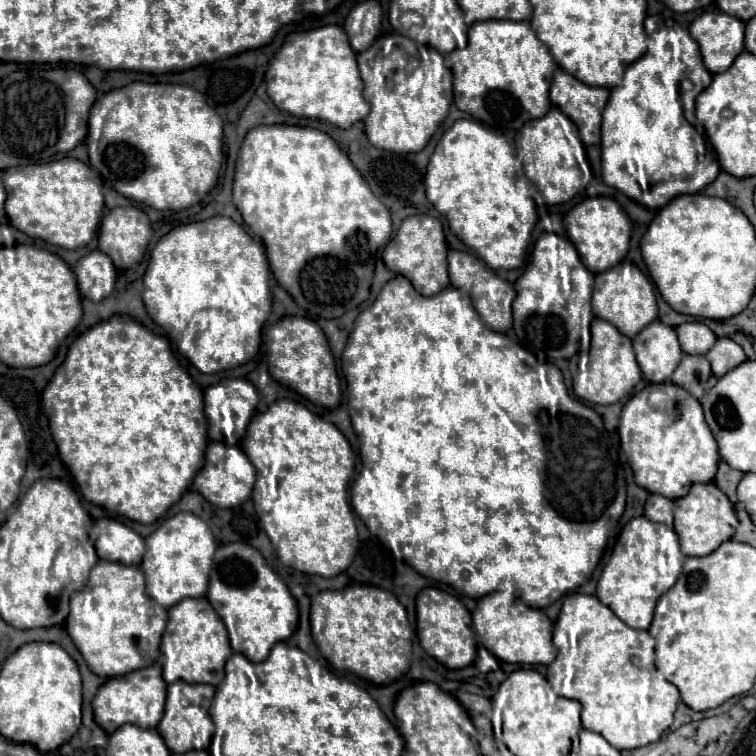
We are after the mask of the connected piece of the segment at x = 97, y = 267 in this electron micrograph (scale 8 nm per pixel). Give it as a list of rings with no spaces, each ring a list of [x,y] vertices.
[[[99,250],[83,256],[73,268],[73,272],[77,276],[79,292],[93,302],[107,298],[115,288],[117,270],[113,262],[109,262],[109,256],[101,254]]]

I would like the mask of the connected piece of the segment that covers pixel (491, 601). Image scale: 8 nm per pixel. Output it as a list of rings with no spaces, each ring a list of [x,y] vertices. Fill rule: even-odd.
[[[493,592],[477,600],[473,612],[473,626],[481,644],[499,660],[513,664],[551,664],[557,656],[553,644],[553,622],[547,618],[546,608],[525,606],[515,596]]]

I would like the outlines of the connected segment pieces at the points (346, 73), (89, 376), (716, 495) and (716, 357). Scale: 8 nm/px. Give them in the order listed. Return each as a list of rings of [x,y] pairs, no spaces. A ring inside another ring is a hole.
[[[335,24],[289,34],[283,48],[271,60],[265,72],[265,82],[267,94],[275,106],[295,116],[319,118],[349,128],[369,114],[355,52],[345,30]]]
[[[113,316],[105,322],[99,322],[93,328],[89,328],[85,334],[81,334],[69,346],[65,362],[57,368],[55,376],[51,378],[51,382],[43,391],[42,408],[49,419],[49,428],[51,428],[55,444],[57,444],[59,456],[65,462],[65,466],[69,468],[69,472],[73,472],[73,478],[79,484],[79,490],[85,496],[85,500],[99,504],[117,516],[125,516],[125,518],[141,522],[141,524],[151,524],[159,516],[163,516],[183,496],[188,490],[191,480],[195,478],[197,470],[201,470],[201,462],[203,462],[205,446],[207,446],[207,422],[205,422],[201,394],[203,394],[201,388],[191,380],[191,376],[187,372],[181,370],[179,362],[175,360],[175,356],[171,352],[167,338],[155,336],[153,332],[149,332],[145,326],[137,324],[131,318]]]
[[[693,484],[689,494],[675,500],[675,532],[679,536],[681,552],[685,556],[705,556],[717,550],[717,546],[733,536],[737,528],[737,516],[729,498],[713,484]]]
[[[717,338],[715,346],[705,356],[709,358],[711,370],[717,378],[727,374],[729,370],[733,370],[735,366],[739,366],[741,362],[747,360],[743,348],[737,342],[733,342],[731,338]]]

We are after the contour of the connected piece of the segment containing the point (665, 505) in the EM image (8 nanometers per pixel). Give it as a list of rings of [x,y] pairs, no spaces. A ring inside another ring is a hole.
[[[649,494],[645,502],[645,516],[651,522],[661,522],[665,526],[673,526],[673,500],[661,494]]]

